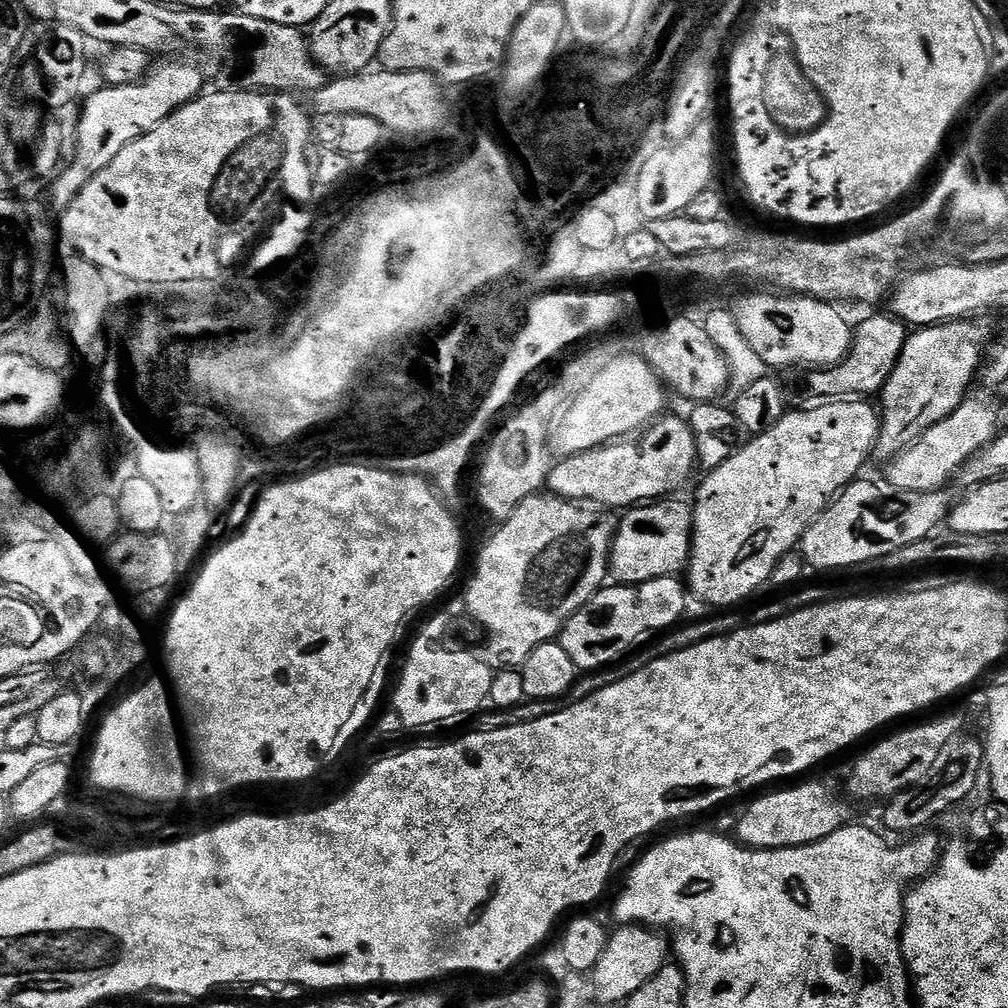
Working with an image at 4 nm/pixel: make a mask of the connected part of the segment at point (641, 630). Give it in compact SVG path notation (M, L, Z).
M663 576L645 584L601 588L597 596L590 598L590 602L578 610L578 614L569 618L560 631L558 643L564 647L566 654L570 654L576 669L584 674L625 659L637 647L635 644L639 640L647 641L685 619L684 611L688 608L690 596L685 585L678 581L676 576Z

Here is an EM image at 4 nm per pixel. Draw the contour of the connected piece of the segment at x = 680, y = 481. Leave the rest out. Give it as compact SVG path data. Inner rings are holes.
M667 416L657 419L643 435L636 438L641 440L604 444L600 448L573 452L560 458L564 460L557 459L552 465L552 473L548 475L547 491L562 500L587 502L589 505L603 506L608 510L627 510L645 502L659 501L669 494L676 494L691 478L692 471L698 468L696 439L692 433L692 425L685 417L683 420L680 416Z

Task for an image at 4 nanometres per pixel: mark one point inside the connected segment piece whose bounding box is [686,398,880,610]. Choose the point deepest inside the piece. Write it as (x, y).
(751, 510)

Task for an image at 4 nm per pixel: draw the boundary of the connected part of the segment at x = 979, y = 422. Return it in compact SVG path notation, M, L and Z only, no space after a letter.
M965 399L946 419L923 432L895 460L887 461L887 483L907 492L934 492L943 489L947 485L944 483L951 476L953 479L970 457L991 444L1001 427L1000 416L990 401L972 399Z

